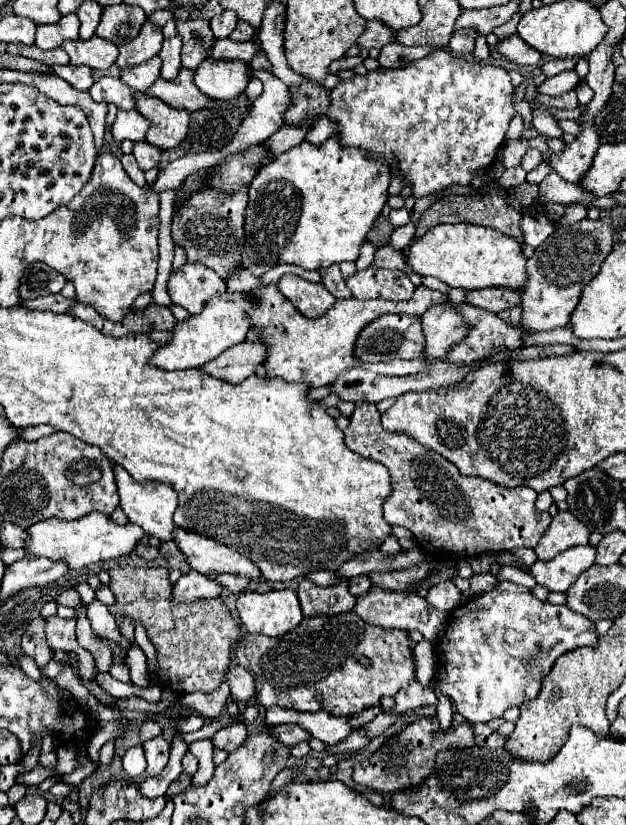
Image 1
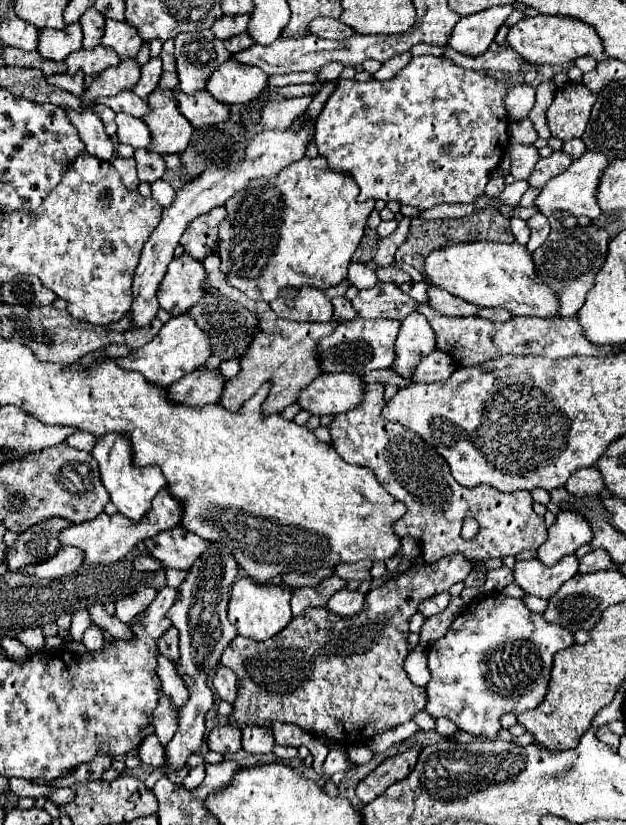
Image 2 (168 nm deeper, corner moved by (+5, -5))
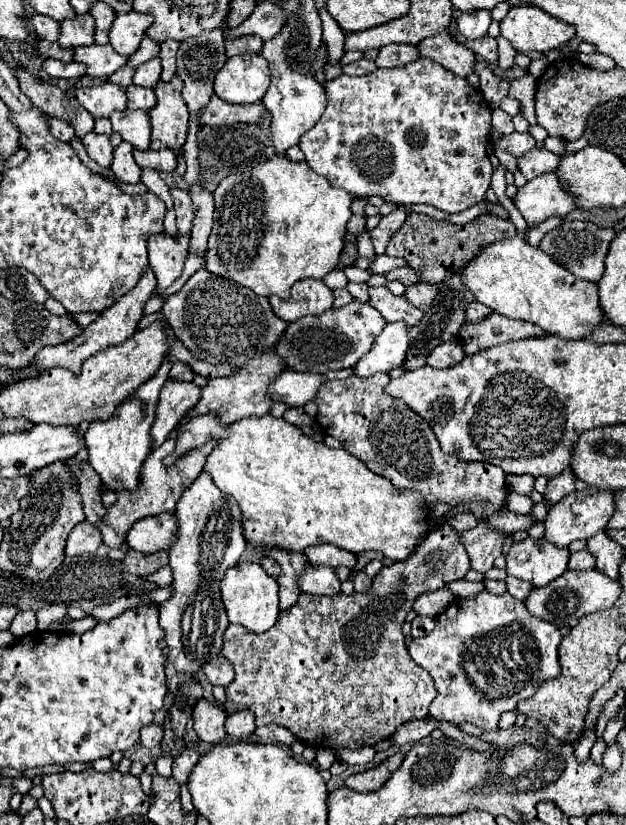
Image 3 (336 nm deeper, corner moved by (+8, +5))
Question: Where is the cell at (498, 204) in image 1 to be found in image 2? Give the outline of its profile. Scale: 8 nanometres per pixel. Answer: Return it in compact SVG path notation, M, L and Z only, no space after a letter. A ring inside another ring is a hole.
M478 210L474 216L460 218L460 220L422 220L422 218L412 218L410 232L406 236L406 242L396 250L396 262L406 262L412 264L418 272L424 274L424 260L430 252L446 248L456 242L482 242L482 240L492 240L492 242L514 242L514 236L510 232L508 218L502 216L498 210Z

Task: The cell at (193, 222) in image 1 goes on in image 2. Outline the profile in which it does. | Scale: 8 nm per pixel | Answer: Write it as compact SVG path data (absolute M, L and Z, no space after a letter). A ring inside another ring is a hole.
M214 208L208 214L202 214L190 222L186 232L180 238L180 244L188 254L192 254L196 260L204 260L208 250L218 250L218 224L222 222L226 210Z

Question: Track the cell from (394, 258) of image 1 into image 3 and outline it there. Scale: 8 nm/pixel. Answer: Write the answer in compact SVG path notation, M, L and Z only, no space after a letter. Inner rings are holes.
M401 266L401 268L395 268L395 270L387 272L385 276L387 276L389 280L399 280L399 282L403 282L405 286L419 282L419 276L417 276L417 274L413 272L413 268L409 268L409 266Z

